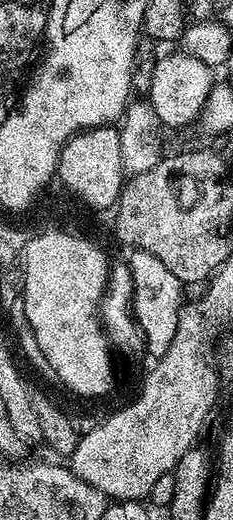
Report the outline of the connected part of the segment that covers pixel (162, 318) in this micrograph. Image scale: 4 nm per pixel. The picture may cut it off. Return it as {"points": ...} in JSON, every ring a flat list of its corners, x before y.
{"points":[[136,249,130,256,135,322,144,332,146,352,150,355,152,353,152,358,157,359,165,355,165,351,169,351,169,343,173,343,173,335,177,335,177,319,185,304,185,287,177,279,177,275,173,275,173,271,169,271,169,267,165,267,165,263,157,259,157,255]]}

